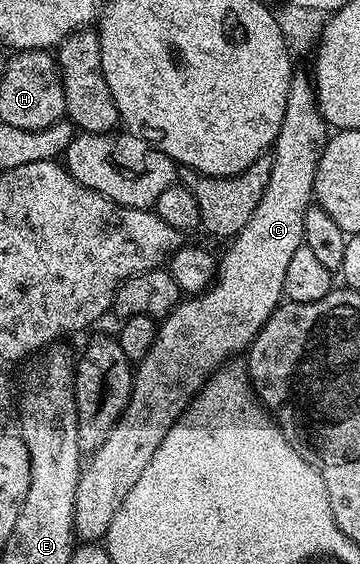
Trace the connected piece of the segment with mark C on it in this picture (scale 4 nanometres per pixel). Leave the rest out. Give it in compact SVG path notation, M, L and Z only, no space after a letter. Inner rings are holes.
M299 74L292 75L291 85L289 86L289 102L285 102L285 118L281 118L281 130L277 134L273 151L270 153L273 158L273 174L269 174L269 182L265 186L265 194L261 194L261 202L257 206L257 210L253 210L253 218L249 218L249 222L245 222L245 226L230 241L231 244L227 248L224 256L220 255L217 260L217 271L215 278L211 282L211 287L202 294L192 295L190 298L180 299L179 304L173 309L168 316L162 317L161 323L158 325L155 341L153 346L145 354L143 360L138 361L137 367L133 372L131 382L131 397L125 406L125 410L121 414L121 418L113 426L113 430L109 430L109 434L105 438L105 442L101 442L101 446L90 457L91 460L82 465L79 481L77 482L77 498L75 499L75 534L80 541L83 542L99 542L102 541L104 534L109 530L109 522L113 522L113 514L117 514L117 509L121 507L121 502L125 502L125 494L129 494L129 489L137 483L137 478L141 478L141 473L145 471L145 466L149 466L149 458L153 458L153 453L157 450L157 446L161 446L161 438L165 438L165 434L169 434L169 430L173 426L173 422L177 422L177 418L181 418L181 414L191 405L191 401L195 399L195 395L207 385L207 379L218 372L220 368L228 363L230 356L246 353L247 349L255 340L255 335L263 329L265 322L273 314L273 310L279 307L284 299L283 287L285 286L285 273L289 267L289 261L292 260L293 254L297 254L299 248L304 247L303 235L305 234L305 214L308 208L312 207L313 197L315 194L315 179L317 178L317 162L321 162L321 154L323 147L329 139L329 125L323 119L323 115L319 113L319 103L315 101L315 86L310 79L307 80Z

